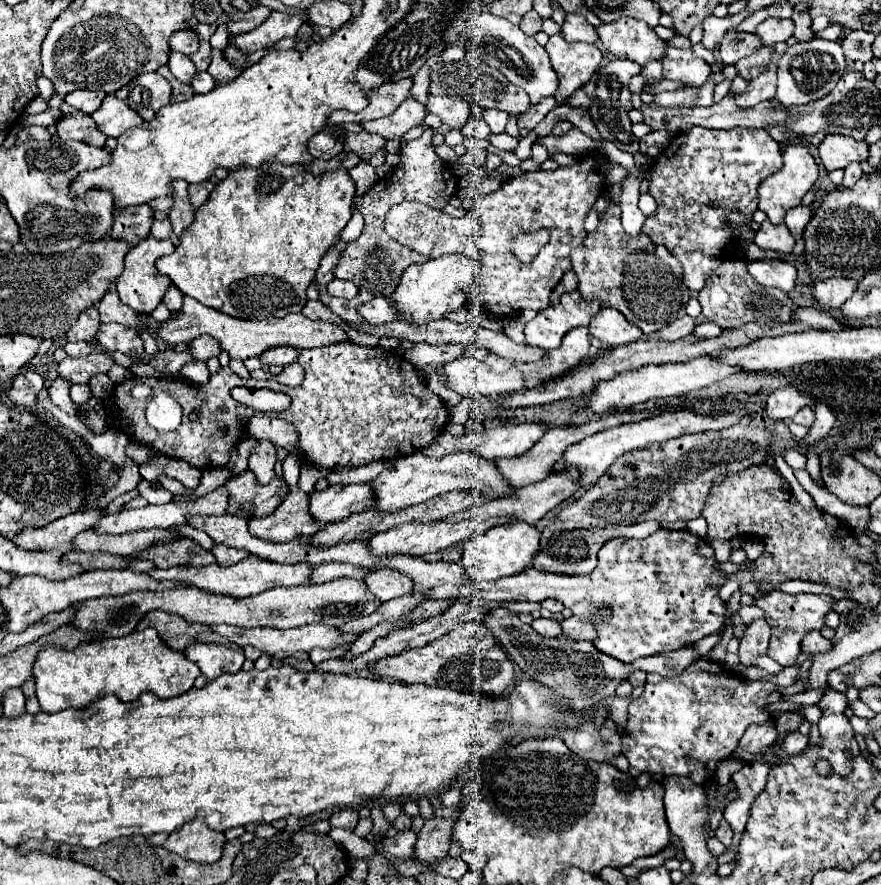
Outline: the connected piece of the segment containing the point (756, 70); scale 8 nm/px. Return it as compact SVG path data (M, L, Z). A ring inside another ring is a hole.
M762 46L754 56L748 56L748 58L738 60L736 62L738 76L744 78L746 82L750 82L756 74L760 74L760 70L764 70L764 66L768 66L770 54L772 54L772 48L770 46Z

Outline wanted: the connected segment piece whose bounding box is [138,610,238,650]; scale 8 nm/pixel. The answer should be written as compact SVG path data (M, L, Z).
M162 610L148 612L144 620L138 622L138 630L144 630L144 628L156 628L160 638L174 650L186 650L190 642L222 642L226 646L238 648L236 644L230 644L226 638L212 632L208 626L188 624L184 622L184 618L176 614L166 614Z

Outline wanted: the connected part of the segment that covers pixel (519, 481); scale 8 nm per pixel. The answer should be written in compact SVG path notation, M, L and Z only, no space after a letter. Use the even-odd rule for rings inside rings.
M620 412L620 414L608 414L608 416L602 416L600 420L592 420L592 422L586 422L582 426L566 426L566 428L552 428L548 430L526 454L522 456L516 456L516 458L498 458L494 460L498 472L502 474L504 482L514 486L514 488L520 488L520 486L528 486L528 484L534 484L538 480L542 480L544 476L548 476L548 472L552 470L552 466L562 458L566 446L570 444L578 444L580 440L592 436L592 434L598 434L598 432L604 432L612 426L620 426L620 424L630 424L630 422L640 422L642 418L646 418L648 412Z

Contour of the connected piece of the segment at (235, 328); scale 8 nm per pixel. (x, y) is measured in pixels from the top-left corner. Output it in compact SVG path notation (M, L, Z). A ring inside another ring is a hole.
M184 296L184 308L178 314L170 316L166 322L162 322L156 330L156 336L162 342L172 344L172 346L180 342L190 342L192 338L198 338L204 334L216 338L222 350L226 350L232 358L240 358L240 360L260 356L262 352L276 346L292 346L298 350L306 350L306 348L320 348L320 346L348 340L348 336L342 332L340 326L322 322L322 320L314 322L314 320L304 318L302 314L288 314L284 318L270 318L270 320L240 320L240 318L220 314L218 310L212 310L188 296Z

